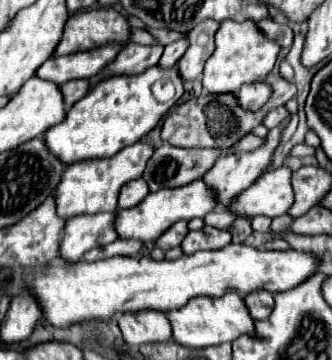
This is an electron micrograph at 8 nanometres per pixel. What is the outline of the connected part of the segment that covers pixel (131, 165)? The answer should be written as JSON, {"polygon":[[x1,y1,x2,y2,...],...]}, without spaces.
{"polygon":[[134,143,118,151,118,155,110,159,88,159,80,163,72,163,62,171,62,181,54,191,56,213,64,221,76,215,96,215,96,213,114,213,116,211,116,197,124,183,132,179,140,179,146,167,146,161,152,157,154,149,146,143]]}

